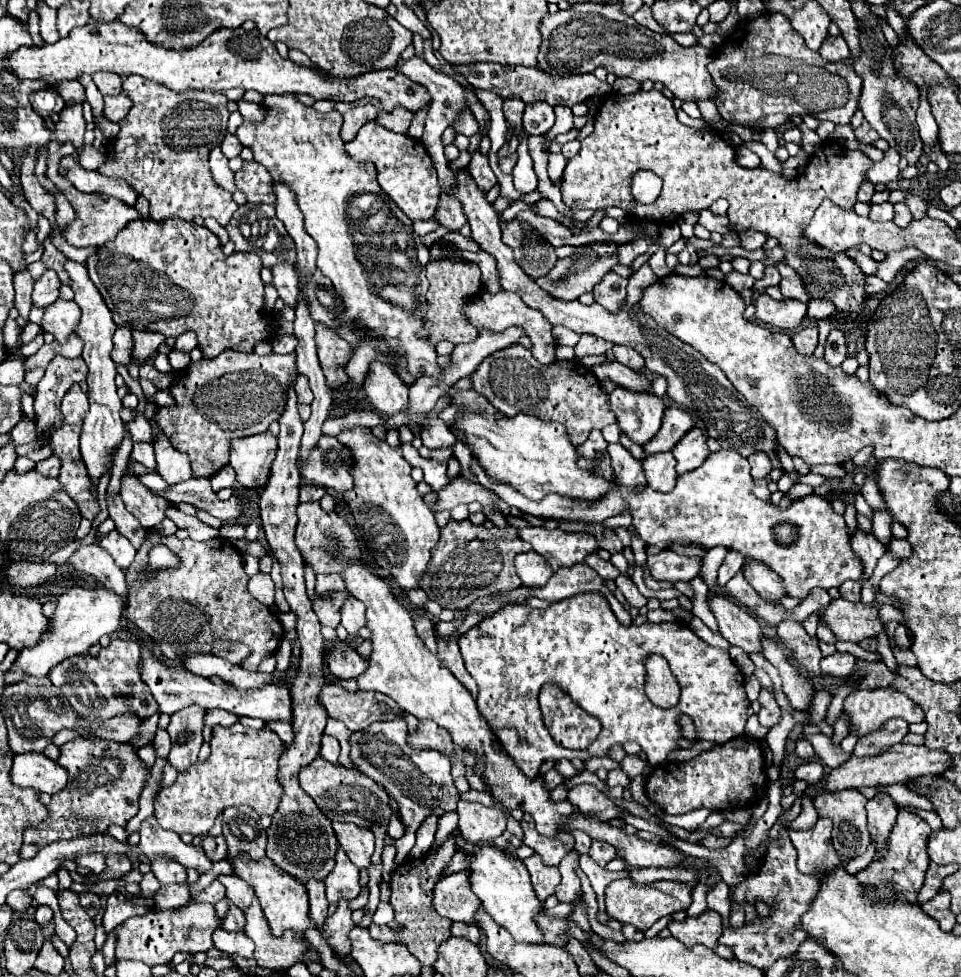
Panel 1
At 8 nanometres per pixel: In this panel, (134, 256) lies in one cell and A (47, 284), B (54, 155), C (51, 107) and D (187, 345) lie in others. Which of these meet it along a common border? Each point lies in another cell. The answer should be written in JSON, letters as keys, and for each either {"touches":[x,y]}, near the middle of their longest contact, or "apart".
{"A":"apart","B":{"touches":[118,233]},"C":"apart","D":{"touches":[190,331]}}

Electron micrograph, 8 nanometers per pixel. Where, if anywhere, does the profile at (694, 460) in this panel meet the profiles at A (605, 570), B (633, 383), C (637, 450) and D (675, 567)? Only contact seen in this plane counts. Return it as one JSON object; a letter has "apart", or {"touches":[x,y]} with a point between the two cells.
{"A":"apart","B":"apart","C":"apart","D":"apart"}

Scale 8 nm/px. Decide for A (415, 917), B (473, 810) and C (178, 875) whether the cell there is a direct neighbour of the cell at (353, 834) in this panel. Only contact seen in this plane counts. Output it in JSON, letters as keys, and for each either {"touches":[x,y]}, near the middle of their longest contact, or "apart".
{"A":"apart","B":"apart","C":"apart"}

